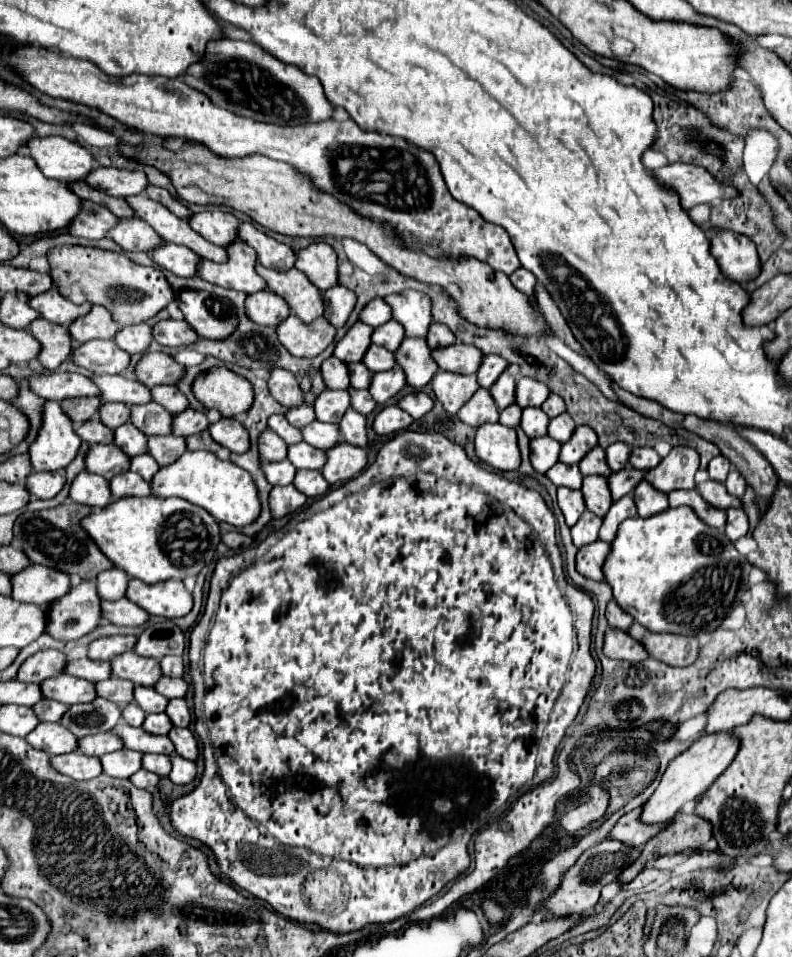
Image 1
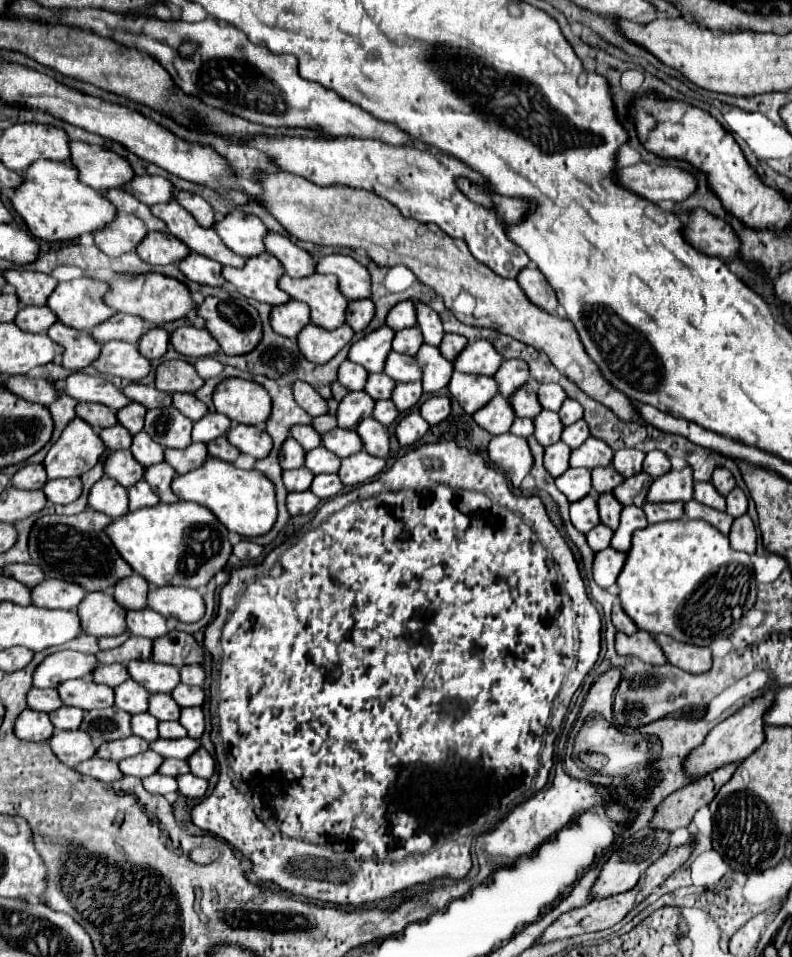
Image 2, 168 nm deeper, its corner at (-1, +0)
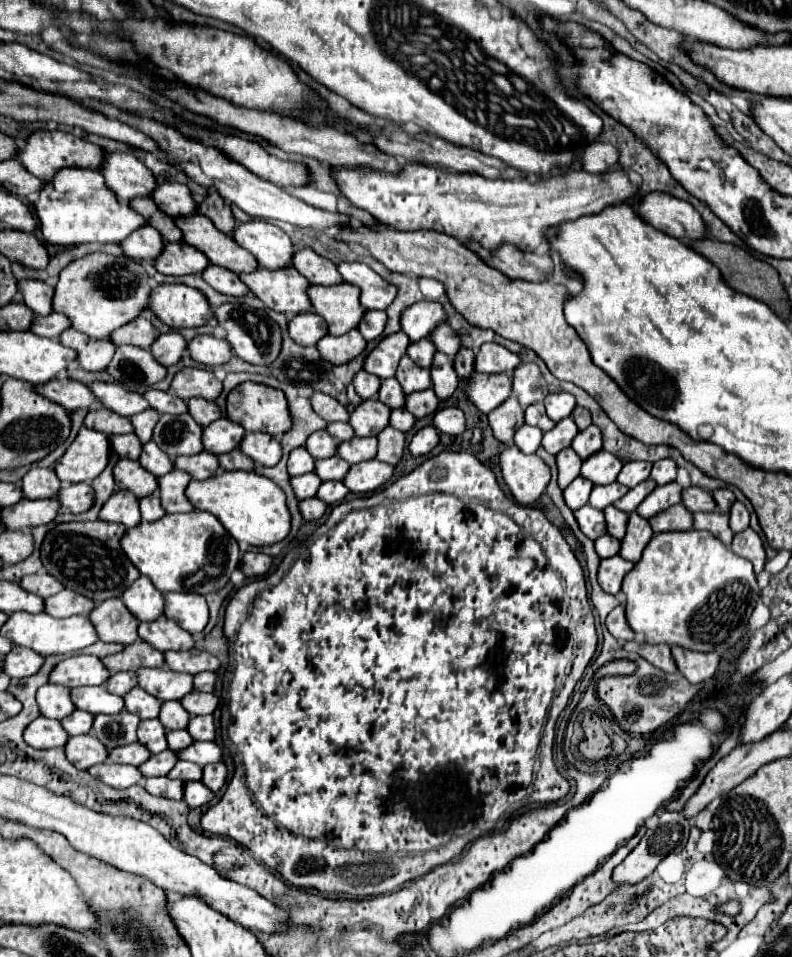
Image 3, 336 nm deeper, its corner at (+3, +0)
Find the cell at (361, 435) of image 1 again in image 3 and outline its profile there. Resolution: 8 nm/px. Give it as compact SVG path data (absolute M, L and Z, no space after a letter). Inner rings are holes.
M387 427L383 429L379 435L379 451L377 451L377 459L379 461L385 461L389 465L397 465L403 457L403 449L405 449L405 433L393 429L393 427Z

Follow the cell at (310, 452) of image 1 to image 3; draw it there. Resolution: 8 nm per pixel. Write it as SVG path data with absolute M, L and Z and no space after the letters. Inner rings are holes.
M335 455L331 459L319 459L315 463L315 473L321 477L321 481L343 481L349 467L351 465L347 461Z

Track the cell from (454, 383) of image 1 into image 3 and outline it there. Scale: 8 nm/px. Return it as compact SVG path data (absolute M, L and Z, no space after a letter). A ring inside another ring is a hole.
M475 373L469 381L463 381L461 385L467 397L485 415L491 413L495 407L499 407L511 395L511 375L509 373L499 373L499 375Z

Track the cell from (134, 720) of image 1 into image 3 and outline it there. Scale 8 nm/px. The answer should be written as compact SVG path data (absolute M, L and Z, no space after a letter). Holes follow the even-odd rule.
M149 719L149 721L141 721L139 725L139 743L143 743L151 753L161 753L167 749L167 739L165 739L167 729L163 727L163 723L159 719Z

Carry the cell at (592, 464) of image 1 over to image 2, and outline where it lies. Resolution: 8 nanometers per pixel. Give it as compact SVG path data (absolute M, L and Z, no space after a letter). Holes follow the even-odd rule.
M595 467L595 471L591 471L591 479L597 493L613 491L623 481L623 477L613 467Z

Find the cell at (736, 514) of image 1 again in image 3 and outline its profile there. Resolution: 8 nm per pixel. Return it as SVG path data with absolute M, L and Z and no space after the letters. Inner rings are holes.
M745 529L741 533L737 533L733 537L733 545L731 545L733 553L743 557L743 559L749 559L755 567L755 573L761 573L765 569L765 563L767 563L767 553L763 549L763 543L759 539L759 535L753 531L753 529Z

